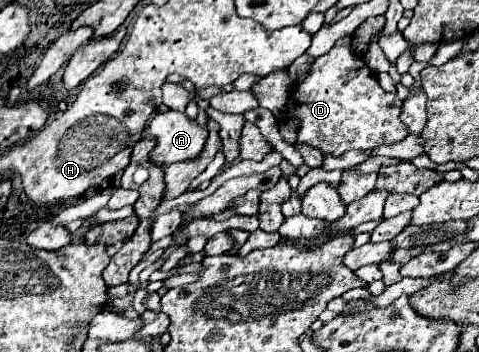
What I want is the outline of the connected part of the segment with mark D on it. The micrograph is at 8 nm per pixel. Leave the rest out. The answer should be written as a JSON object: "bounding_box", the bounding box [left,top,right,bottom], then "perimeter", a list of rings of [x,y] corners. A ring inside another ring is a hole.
{"bounding_box":[288,41,408,155],"perimeter":[[[340,41],[328,53],[316,57],[306,79],[294,87],[288,115],[300,121],[298,143],[308,143],[322,153],[342,155],[350,149],[372,149],[402,141],[408,129],[400,121],[400,105],[398,95],[382,91],[374,71],[350,49],[350,43]]]}

